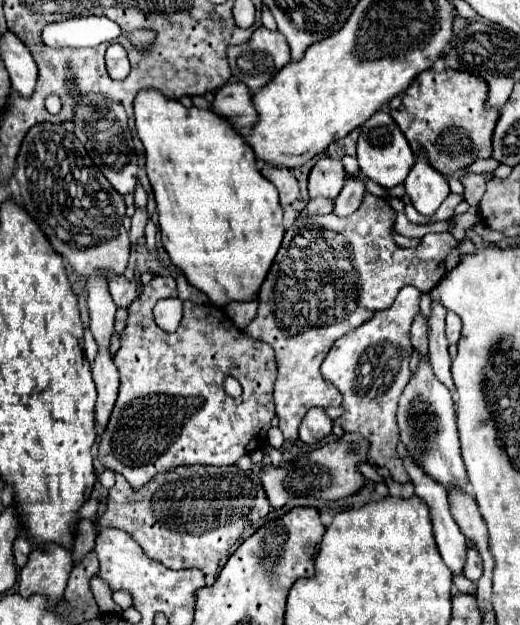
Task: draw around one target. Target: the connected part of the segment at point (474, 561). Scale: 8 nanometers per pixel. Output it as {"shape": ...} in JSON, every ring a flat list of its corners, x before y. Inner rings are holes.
{"shape":[[468,548,468,556,466,556,466,564,464,564,464,576,470,578,472,582,478,582,478,578,482,576,482,560,476,548]]}

